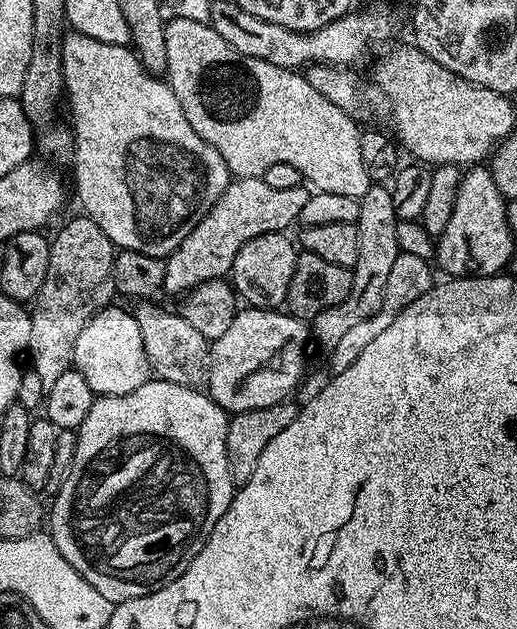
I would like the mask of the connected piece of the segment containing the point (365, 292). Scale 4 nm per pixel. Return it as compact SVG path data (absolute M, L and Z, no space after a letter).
M372 184L369 192L359 199L359 221L361 232L361 253L357 255L357 264L351 270L351 287L349 296L341 300L341 304L333 304L333 308L325 308L316 318L310 319L309 334L324 348L336 346L345 332L352 330L360 320L369 320L381 308L381 300L385 296L385 284L389 284L389 271L393 268L393 260L400 254L397 244L397 224L401 221L397 213L397 198L387 191L383 184Z

